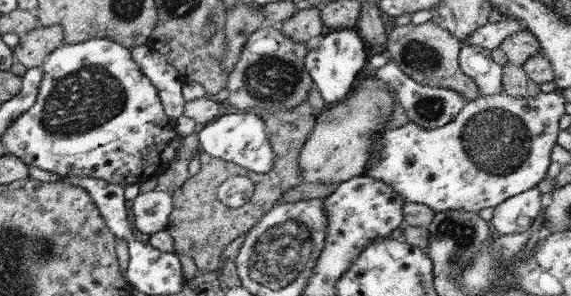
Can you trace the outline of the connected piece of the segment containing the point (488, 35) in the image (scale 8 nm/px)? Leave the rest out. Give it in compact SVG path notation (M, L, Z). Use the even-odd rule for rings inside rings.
M502 19L497 23L486 22L485 25L469 33L463 41L467 45L493 51L507 35L513 35L513 33L517 33L517 31L523 29L524 27L518 19Z

